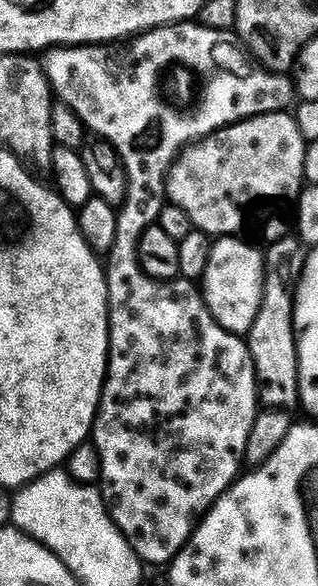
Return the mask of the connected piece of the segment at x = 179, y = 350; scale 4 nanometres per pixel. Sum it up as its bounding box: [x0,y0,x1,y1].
[43,20,295,567]

